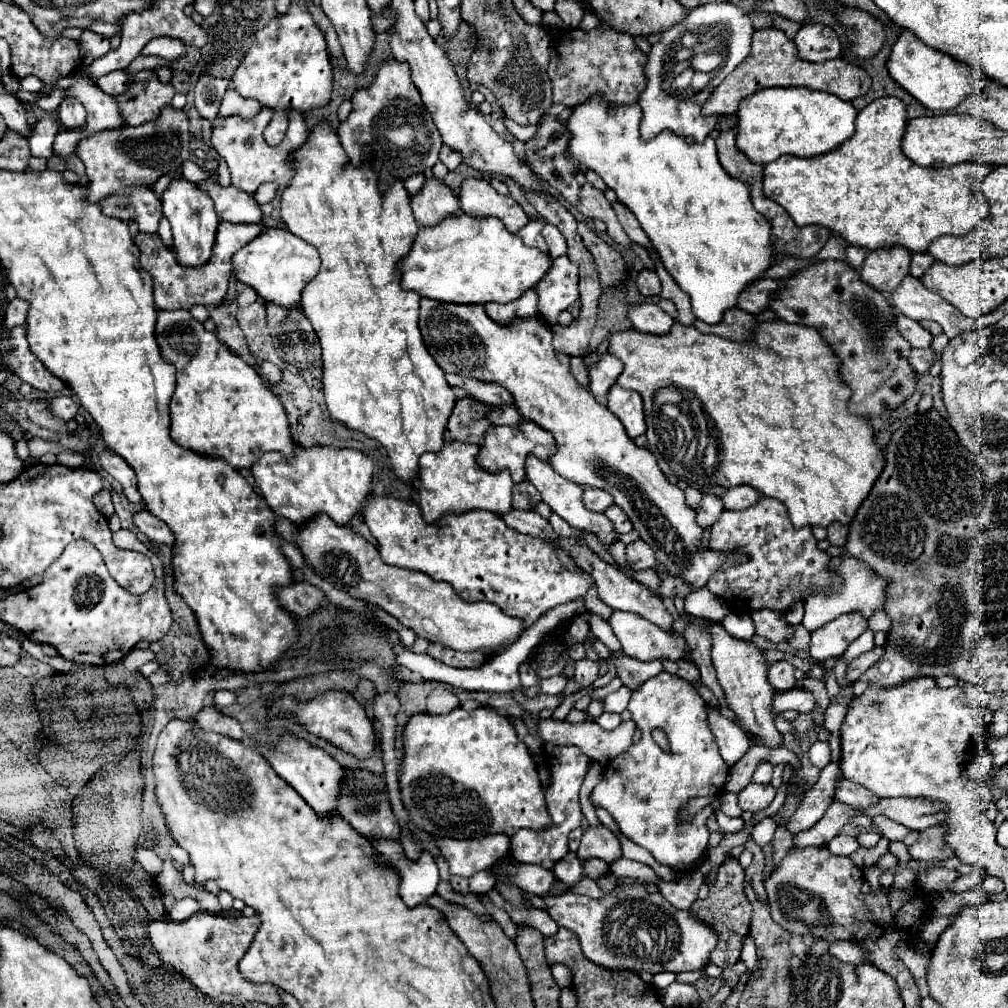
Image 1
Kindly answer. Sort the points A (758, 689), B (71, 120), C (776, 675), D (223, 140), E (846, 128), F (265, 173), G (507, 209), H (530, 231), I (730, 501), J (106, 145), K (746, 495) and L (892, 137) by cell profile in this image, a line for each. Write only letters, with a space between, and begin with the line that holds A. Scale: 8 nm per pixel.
A
B
C
D F
E
G
H
I K
J
L

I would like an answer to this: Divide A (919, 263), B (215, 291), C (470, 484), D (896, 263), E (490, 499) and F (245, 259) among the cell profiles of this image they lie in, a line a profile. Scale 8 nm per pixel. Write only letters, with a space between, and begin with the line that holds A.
A
B
C E
D
F

